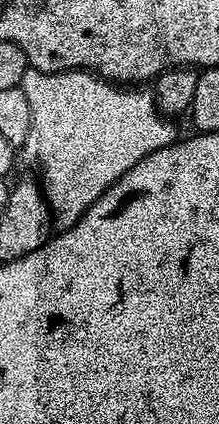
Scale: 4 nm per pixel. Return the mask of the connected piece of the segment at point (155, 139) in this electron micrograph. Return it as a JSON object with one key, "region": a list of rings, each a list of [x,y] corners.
{"region":[[[29,68],[21,88],[29,100],[31,113],[31,127],[21,147],[21,158],[39,165],[38,177],[43,196],[47,199],[47,209],[54,225],[59,228],[73,225],[114,182],[129,172],[129,168],[141,164],[145,156],[170,146],[177,138],[175,126],[171,123],[174,121],[161,113],[155,104],[154,93],[135,84],[108,82],[90,70],[41,72]]]}

